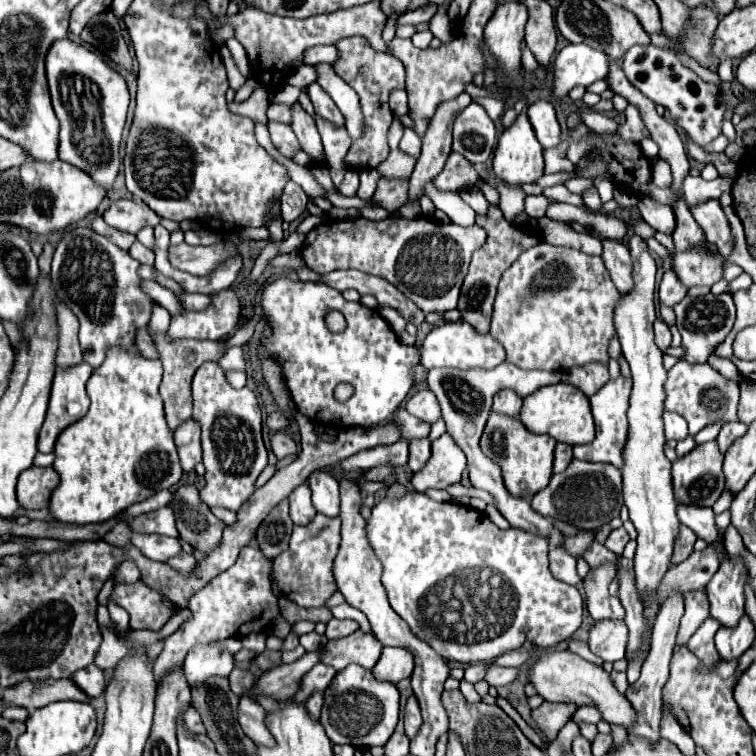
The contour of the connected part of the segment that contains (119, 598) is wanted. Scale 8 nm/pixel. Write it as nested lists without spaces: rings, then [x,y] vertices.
[[[142,580],[114,586],[108,600],[122,606],[130,614],[130,628],[134,630],[160,630],[170,620],[174,610],[174,604],[162,592],[150,588]]]

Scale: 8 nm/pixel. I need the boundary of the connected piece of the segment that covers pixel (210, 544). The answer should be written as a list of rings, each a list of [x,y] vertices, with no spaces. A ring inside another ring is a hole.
[[[180,486],[174,492],[172,502],[180,538],[200,552],[214,550],[222,540],[226,524],[218,520],[204,502],[198,500],[196,486]]]

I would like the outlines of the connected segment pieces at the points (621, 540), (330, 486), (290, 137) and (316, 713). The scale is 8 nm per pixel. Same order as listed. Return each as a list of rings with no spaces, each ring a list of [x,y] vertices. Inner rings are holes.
[[[616,528],[616,530],[610,532],[610,536],[606,540],[606,548],[612,550],[614,554],[622,554],[622,550],[624,550],[624,546],[626,546],[628,540],[630,540],[628,532],[624,528]]]
[[[320,470],[308,478],[308,486],[312,490],[314,508],[324,516],[336,518],[340,514],[340,484],[336,478]]]
[[[268,122],[268,132],[272,138],[272,144],[278,148],[282,156],[292,158],[292,154],[300,150],[300,144],[290,126],[284,126],[282,122]]]
[[[322,692],[320,694],[314,694],[312,698],[308,698],[308,702],[304,702],[308,714],[312,720],[318,720],[320,718],[320,708],[322,708]]]

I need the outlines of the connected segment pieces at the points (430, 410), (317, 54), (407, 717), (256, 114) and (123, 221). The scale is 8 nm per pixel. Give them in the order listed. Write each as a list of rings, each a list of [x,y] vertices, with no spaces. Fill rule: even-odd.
[[[420,388],[418,392],[414,392],[408,402],[406,408],[410,414],[414,414],[416,418],[434,424],[440,420],[440,406],[436,402],[436,396],[428,390],[428,388]]]
[[[314,46],[304,56],[304,62],[306,64],[330,64],[332,66],[338,58],[340,58],[340,50],[336,46]]]
[[[414,696],[408,698],[408,704],[406,704],[406,710],[404,710],[404,726],[406,726],[406,736],[412,740],[420,726],[422,726],[422,716],[420,716],[420,708],[418,708],[418,702]]]
[[[257,88],[246,102],[228,102],[232,113],[250,117],[254,122],[268,122],[266,120],[266,106],[268,106],[268,92],[264,88]]]
[[[118,200],[114,202],[106,212],[104,212],[104,222],[120,232],[130,232],[136,234],[142,226],[150,224],[156,226],[160,224],[161,217],[156,216],[148,206],[138,204],[134,200]]]

